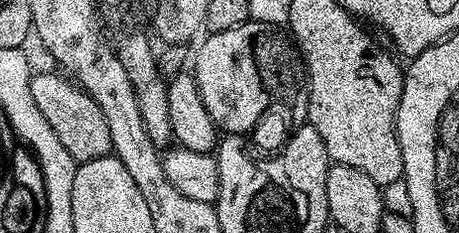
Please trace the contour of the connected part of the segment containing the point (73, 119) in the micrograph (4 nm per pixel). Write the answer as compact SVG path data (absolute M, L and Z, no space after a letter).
M37 71L33 75L30 94L34 94L34 106L42 110L42 118L50 122L50 130L58 134L58 142L66 146L73 160L83 162L109 155L112 152L110 126L106 126L106 118L98 102L94 102L92 95L73 83L67 75L56 72Z

